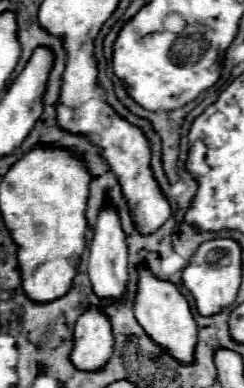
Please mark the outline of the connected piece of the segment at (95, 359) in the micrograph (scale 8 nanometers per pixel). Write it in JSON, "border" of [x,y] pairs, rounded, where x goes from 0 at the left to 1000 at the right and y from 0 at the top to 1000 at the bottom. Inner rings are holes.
{"border":[[[365,786],[307,838],[307,894],[291,910],[291,930],[316,951],[398,956],[439,936],[455,910],[455,832],[398,786]]]}

